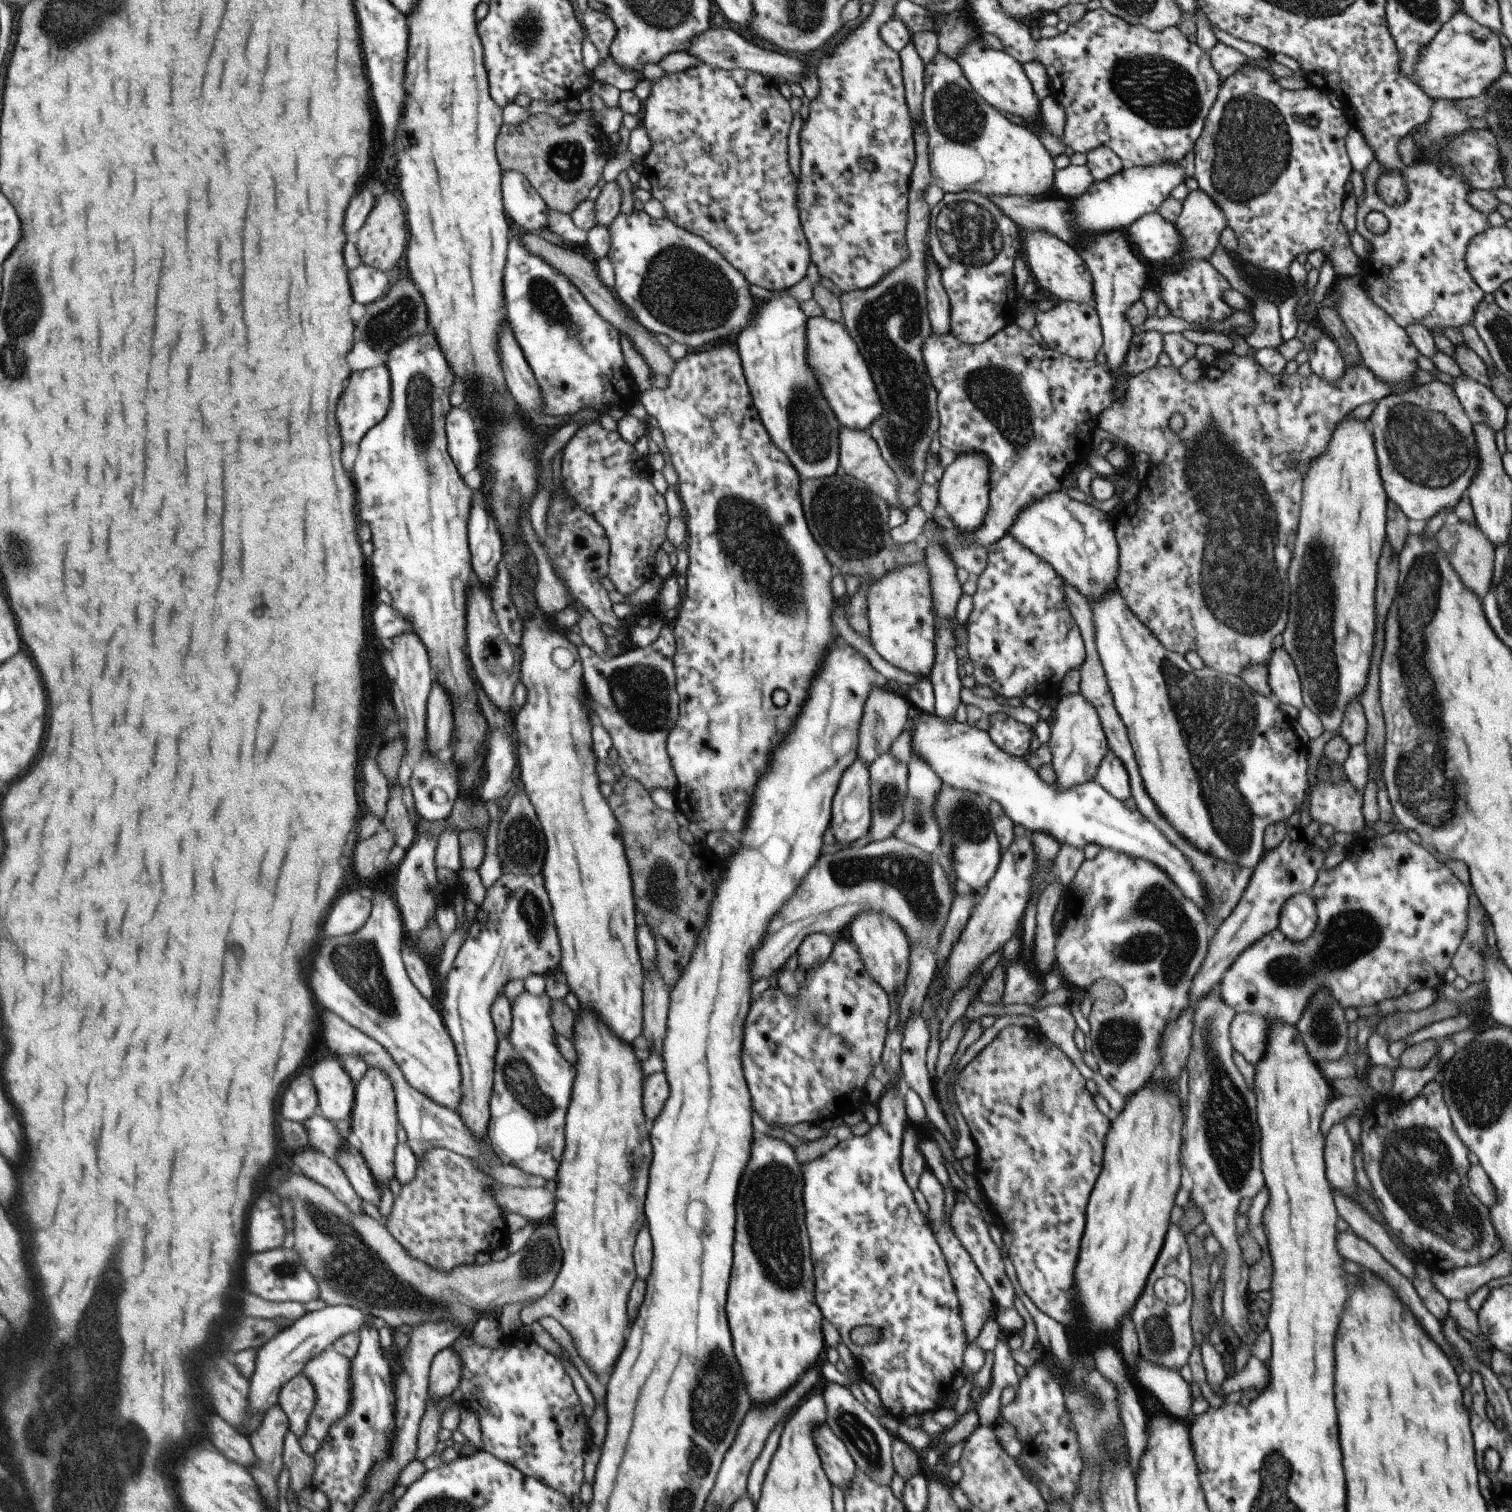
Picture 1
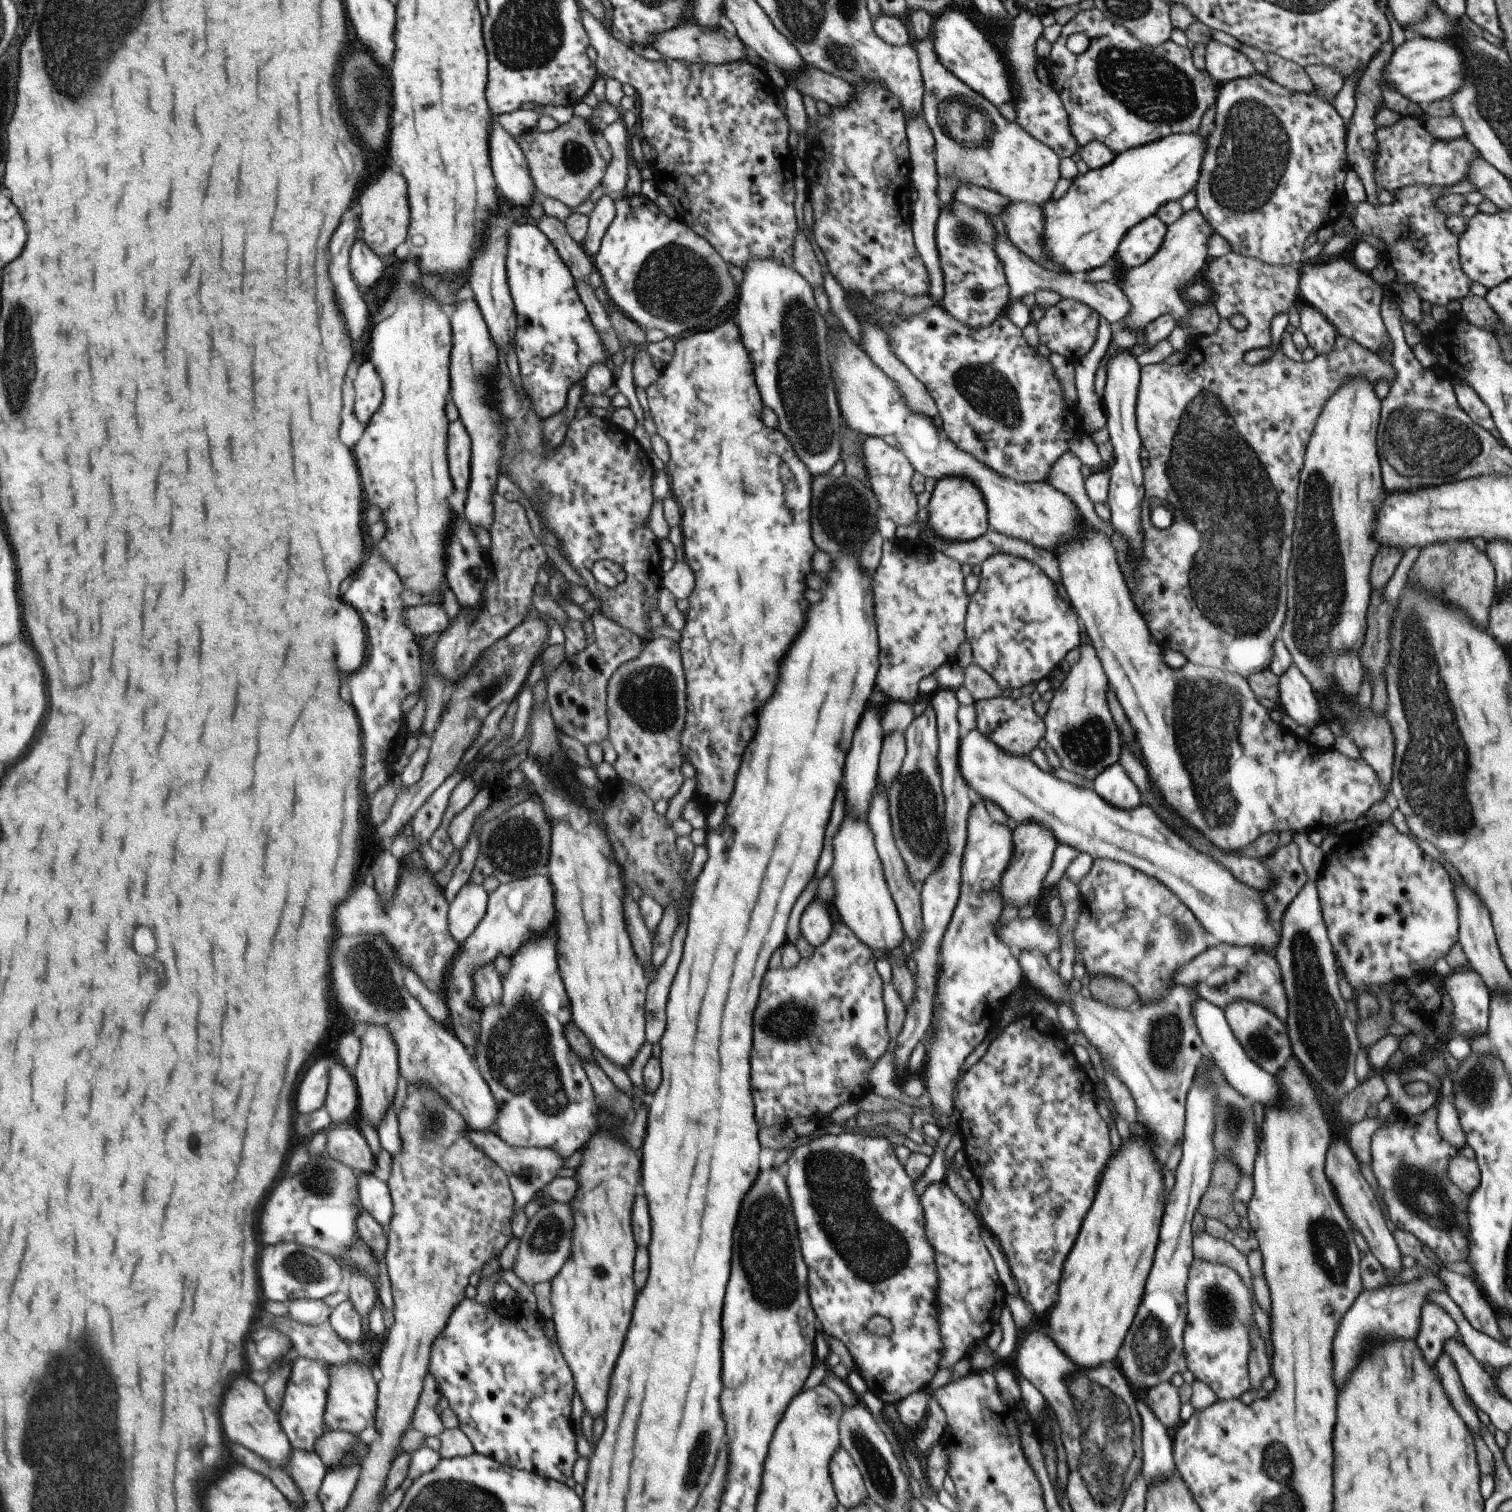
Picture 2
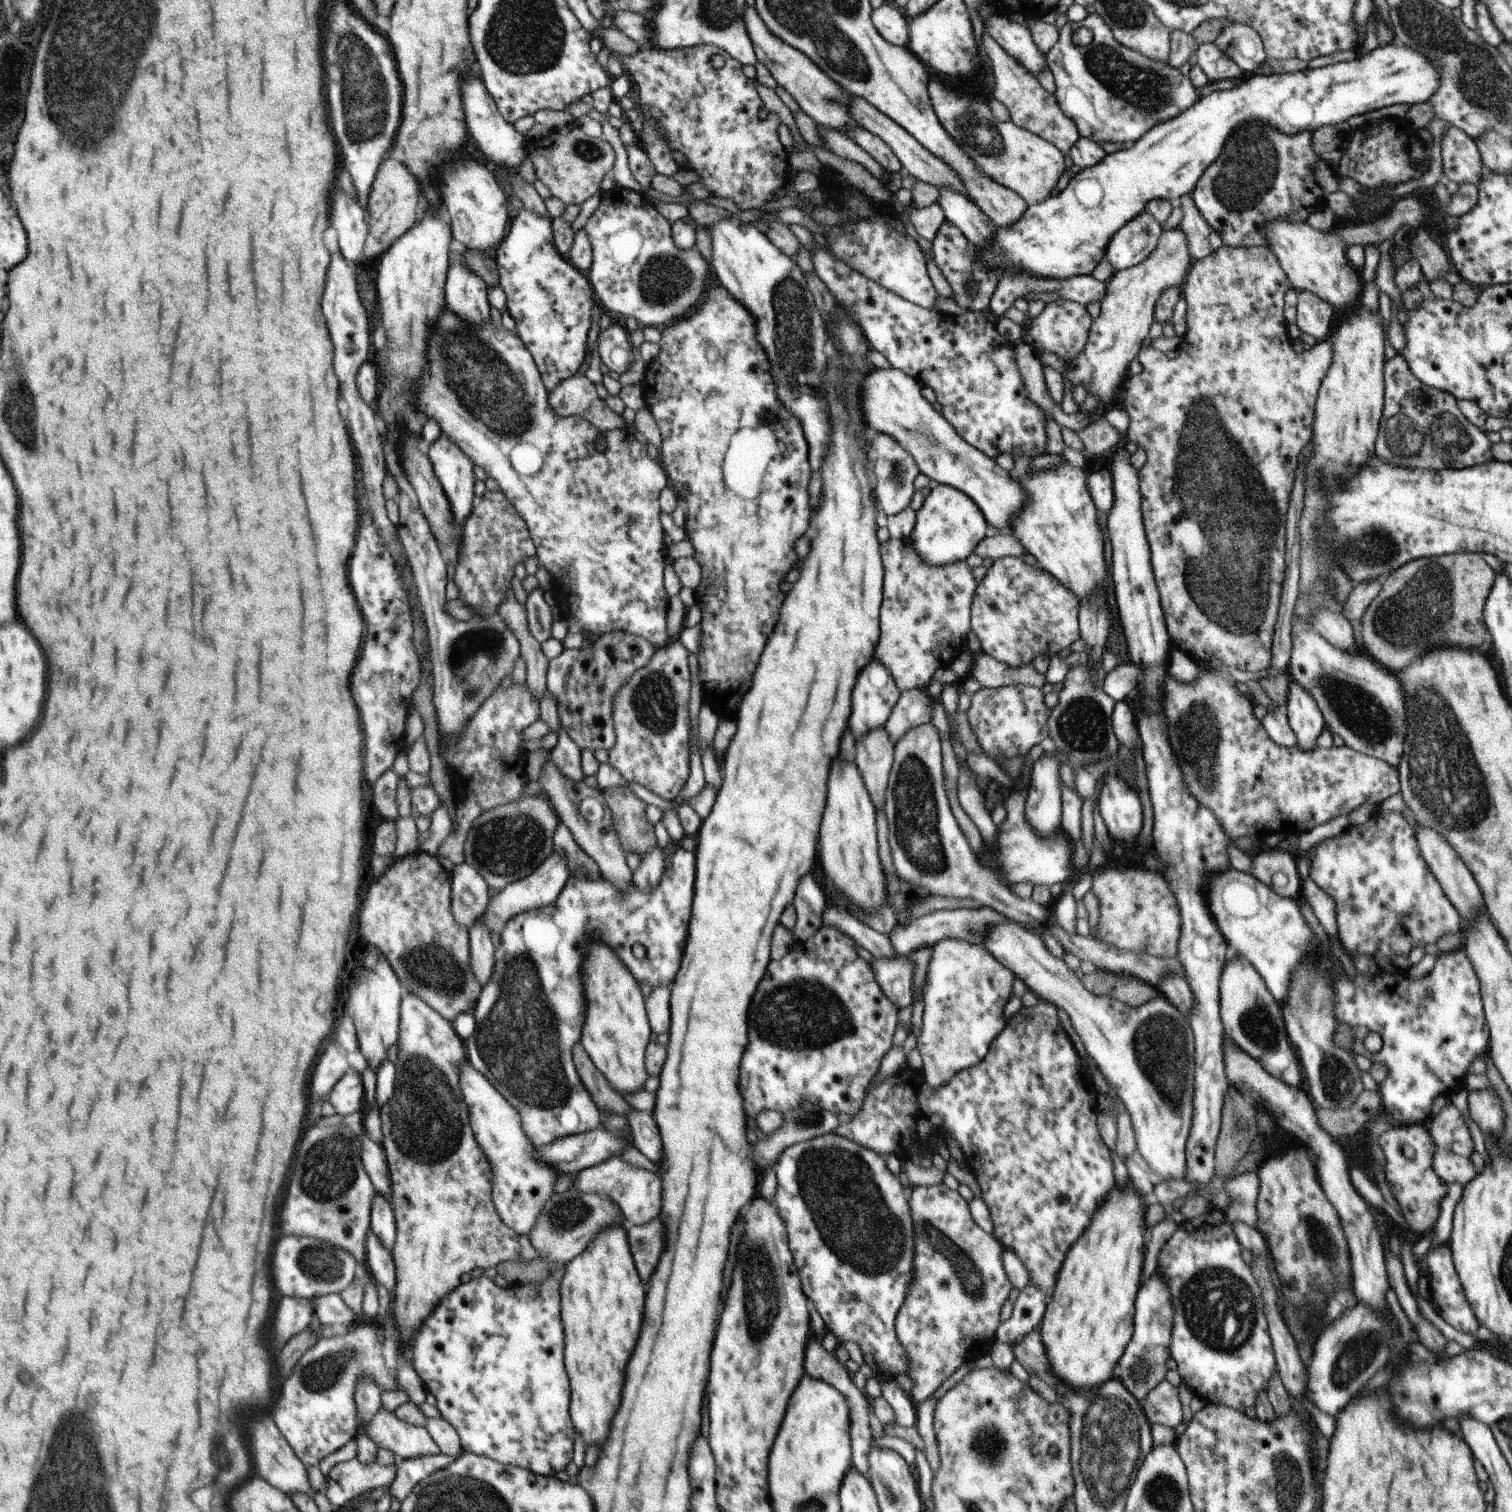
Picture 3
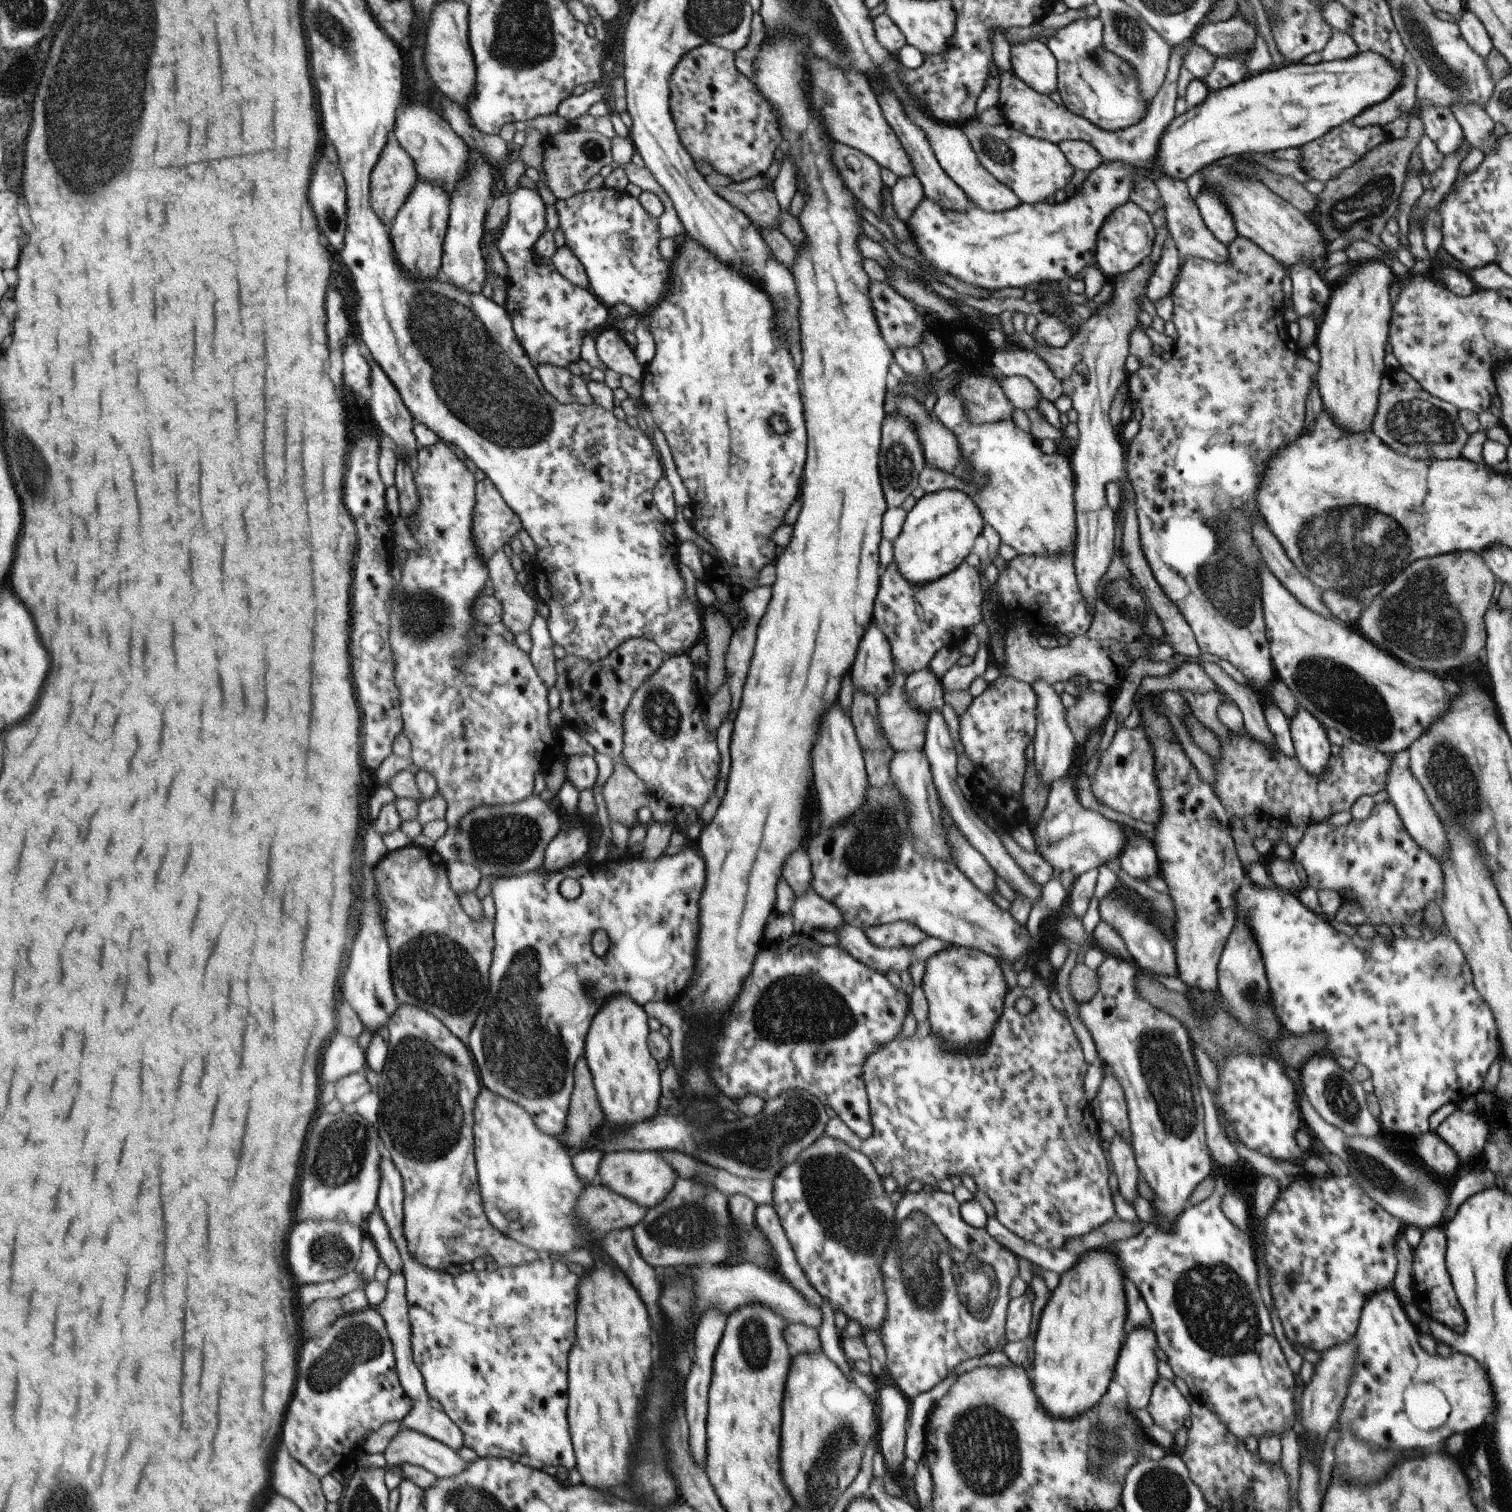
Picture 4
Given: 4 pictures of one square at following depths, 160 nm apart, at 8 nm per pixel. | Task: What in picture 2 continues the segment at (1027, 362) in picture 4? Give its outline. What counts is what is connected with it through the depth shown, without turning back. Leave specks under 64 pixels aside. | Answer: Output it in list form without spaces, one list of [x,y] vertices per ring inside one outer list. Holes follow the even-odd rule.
[[[1062,299],[1055,305],[1047,307],[1036,325],[1039,344],[1044,344],[1050,350],[1074,365],[1083,358],[1094,345],[1098,331],[1099,316],[1092,308],[1082,302]]]

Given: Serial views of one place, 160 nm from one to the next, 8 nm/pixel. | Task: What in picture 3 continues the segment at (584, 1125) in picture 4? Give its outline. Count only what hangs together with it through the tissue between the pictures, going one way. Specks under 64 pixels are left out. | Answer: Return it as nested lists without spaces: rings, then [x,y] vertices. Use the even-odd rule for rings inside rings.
[[[579,1042],[573,1046],[572,1056],[580,1081],[589,1092],[591,1100],[597,1104],[597,1108],[601,1112],[609,1110],[609,1112],[615,1112],[615,1114],[625,1114],[629,1110],[629,1106],[625,1104],[625,1100],[619,1094],[615,1094],[615,1090],[607,1084],[607,1080],[603,1080],[603,1076],[591,1064],[589,1056],[585,1054],[584,1048],[581,1048]]]

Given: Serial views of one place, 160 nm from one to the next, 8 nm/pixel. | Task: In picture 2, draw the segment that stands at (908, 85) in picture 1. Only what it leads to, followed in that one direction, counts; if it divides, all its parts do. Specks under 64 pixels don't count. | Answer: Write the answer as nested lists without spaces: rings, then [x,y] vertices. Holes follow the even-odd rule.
[[[921,115],[904,118],[906,139],[908,142],[908,159],[910,160],[909,180],[912,189],[917,192],[917,199],[911,203],[912,239],[927,273],[927,296],[935,307],[941,308],[944,295],[944,278],[940,267],[938,252],[934,241],[934,226],[941,208],[936,195],[936,172],[934,167],[934,138],[928,124]]]

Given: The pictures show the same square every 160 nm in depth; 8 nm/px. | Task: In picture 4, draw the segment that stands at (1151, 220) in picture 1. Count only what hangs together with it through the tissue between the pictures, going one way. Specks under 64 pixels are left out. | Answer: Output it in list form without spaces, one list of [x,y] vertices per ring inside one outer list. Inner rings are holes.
[[[1130,201],[1119,204],[1110,216],[1103,218],[1103,224],[1095,236],[1095,266],[1108,280],[1129,273],[1140,265],[1141,260],[1149,257],[1155,235],[1149,215],[1139,206]]]

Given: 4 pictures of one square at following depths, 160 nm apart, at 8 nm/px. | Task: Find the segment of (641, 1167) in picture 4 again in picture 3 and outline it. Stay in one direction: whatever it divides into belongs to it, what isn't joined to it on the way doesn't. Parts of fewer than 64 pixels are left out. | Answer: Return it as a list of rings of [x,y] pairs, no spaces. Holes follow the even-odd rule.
[[[609,1158],[609,1160],[577,1171],[570,1186],[573,1191],[595,1192],[595,1194],[603,1194],[603,1196],[611,1198],[619,1206],[623,1218],[633,1226],[647,1224],[659,1214],[659,1204],[661,1204],[659,1178],[653,1172],[633,1168],[625,1162],[621,1162],[619,1158]]]

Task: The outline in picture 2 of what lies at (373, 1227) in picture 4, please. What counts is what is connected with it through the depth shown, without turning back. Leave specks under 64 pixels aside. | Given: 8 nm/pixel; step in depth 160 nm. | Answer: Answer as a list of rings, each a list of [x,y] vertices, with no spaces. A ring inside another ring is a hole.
[[[363,1172],[358,1176],[358,1194],[363,1205],[383,1226],[389,1226],[394,1213],[392,1194],[387,1182],[375,1174]]]

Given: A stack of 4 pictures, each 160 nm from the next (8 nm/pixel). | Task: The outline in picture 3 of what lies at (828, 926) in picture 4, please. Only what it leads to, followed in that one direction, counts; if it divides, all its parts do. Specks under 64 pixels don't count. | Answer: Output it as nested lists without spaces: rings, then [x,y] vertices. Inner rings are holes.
[[[827,907],[822,914],[822,924],[837,927],[849,935],[857,946],[870,952],[875,959],[893,959],[897,956],[886,934],[863,924],[855,915],[839,907]]]

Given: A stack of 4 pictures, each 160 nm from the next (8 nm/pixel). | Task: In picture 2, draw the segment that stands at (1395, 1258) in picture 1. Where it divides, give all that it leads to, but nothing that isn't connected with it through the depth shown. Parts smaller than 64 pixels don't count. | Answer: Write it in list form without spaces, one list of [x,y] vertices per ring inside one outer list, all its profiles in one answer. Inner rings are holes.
[[[1423,1273],[1419,1278],[1399,1284],[1399,1286],[1387,1286],[1387,1288],[1377,1288],[1377,1290],[1363,1290],[1353,1306],[1343,1314],[1341,1324],[1337,1328],[1337,1334],[1333,1338],[1333,1380],[1335,1386],[1339,1388],[1351,1368],[1357,1364],[1359,1354],[1355,1350],[1367,1350],[1369,1340],[1379,1336],[1397,1336],[1397,1338],[1415,1338],[1417,1326],[1419,1326],[1419,1316],[1417,1316],[1417,1306],[1423,1304],[1429,1293],[1445,1291],[1445,1284],[1435,1273]]]

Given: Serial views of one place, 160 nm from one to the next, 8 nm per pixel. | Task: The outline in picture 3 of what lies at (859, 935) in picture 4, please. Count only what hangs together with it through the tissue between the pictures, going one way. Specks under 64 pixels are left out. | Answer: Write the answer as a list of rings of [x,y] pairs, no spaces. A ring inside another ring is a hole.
[[[906,956],[893,959],[875,959],[872,968],[876,985],[898,1010],[912,1001],[912,964]]]

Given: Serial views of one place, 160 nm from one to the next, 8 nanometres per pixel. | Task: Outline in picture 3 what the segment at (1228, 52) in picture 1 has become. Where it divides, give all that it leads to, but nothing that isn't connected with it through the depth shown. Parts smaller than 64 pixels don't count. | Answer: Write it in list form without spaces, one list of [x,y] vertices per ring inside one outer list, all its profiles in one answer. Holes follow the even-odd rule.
[[[1215,43],[1200,44],[1194,51],[1195,62],[1208,83],[1241,79],[1242,70]]]

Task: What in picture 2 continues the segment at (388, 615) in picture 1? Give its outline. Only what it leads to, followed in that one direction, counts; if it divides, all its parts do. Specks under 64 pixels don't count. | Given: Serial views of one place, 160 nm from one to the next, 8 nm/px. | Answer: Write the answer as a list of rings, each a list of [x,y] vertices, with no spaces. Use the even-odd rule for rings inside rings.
[[[425,603],[406,608],[404,623],[414,632],[417,639],[419,635],[425,637],[433,632],[441,632],[441,606],[439,604]]]

